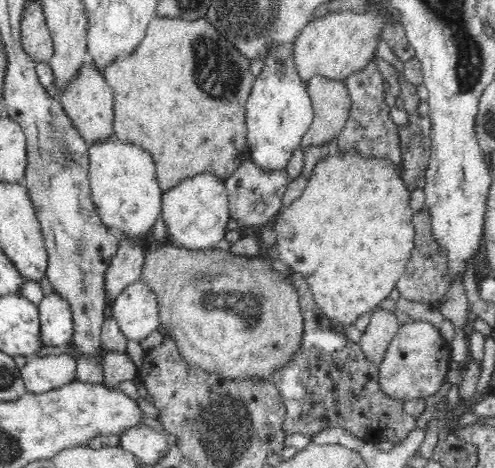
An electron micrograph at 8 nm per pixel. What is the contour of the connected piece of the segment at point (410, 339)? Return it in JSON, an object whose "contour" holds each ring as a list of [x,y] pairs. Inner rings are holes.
{"contour":[[[408,320],[398,327],[390,344],[378,363],[377,386],[385,395],[400,402],[412,401],[434,395],[446,380],[451,364],[448,341],[427,321]]]}

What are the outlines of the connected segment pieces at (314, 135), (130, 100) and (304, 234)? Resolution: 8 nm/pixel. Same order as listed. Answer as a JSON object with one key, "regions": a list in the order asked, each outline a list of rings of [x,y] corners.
{"regions":[[[[312,74],[306,85],[314,105],[314,116],[304,133],[303,146],[337,137],[348,120],[353,101],[345,81]]],[[[157,14],[148,23],[144,38],[126,57],[115,57],[103,69],[113,90],[112,128],[118,138],[136,142],[154,159],[157,181],[162,191],[176,186],[182,178],[200,172],[215,172],[222,180],[228,178],[240,162],[247,158],[247,126],[245,104],[254,82],[250,59],[234,47],[233,42],[214,26],[209,18],[200,16],[184,20]]],[[[344,148],[339,149],[334,154],[326,155],[322,160],[316,162],[316,166],[310,172],[310,176],[307,177],[306,190],[300,194],[300,198],[295,199],[288,207],[282,210],[272,222],[271,227],[274,228],[276,233],[276,248],[279,259],[286,262],[293,270],[297,270],[304,275],[312,291],[313,299],[321,308],[321,311],[328,318],[336,319],[344,326],[353,324],[359,315],[371,312],[380,301],[387,298],[390,292],[394,290],[396,282],[402,276],[408,257],[411,255],[415,245],[414,213],[415,210],[411,205],[411,192],[406,189],[400,165],[389,158],[384,158],[377,154],[364,154],[359,148]]]]}

